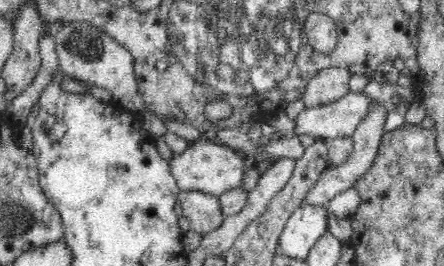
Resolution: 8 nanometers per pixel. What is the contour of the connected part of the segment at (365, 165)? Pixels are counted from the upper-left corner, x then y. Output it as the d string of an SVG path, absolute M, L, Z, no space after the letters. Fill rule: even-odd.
M373 101L369 105L367 114L363 117L363 120L357 125L352 135L353 139L353 152L348 156L348 159L341 164L329 165L318 178L318 181L312 186L312 189L308 191L307 196L301 201L302 204L310 205L326 205L328 201L334 195L342 193L342 191L354 188L354 183L368 171L372 161L378 153L380 141L382 135L384 135L384 122L386 121L386 115L390 110L388 103L379 103Z

